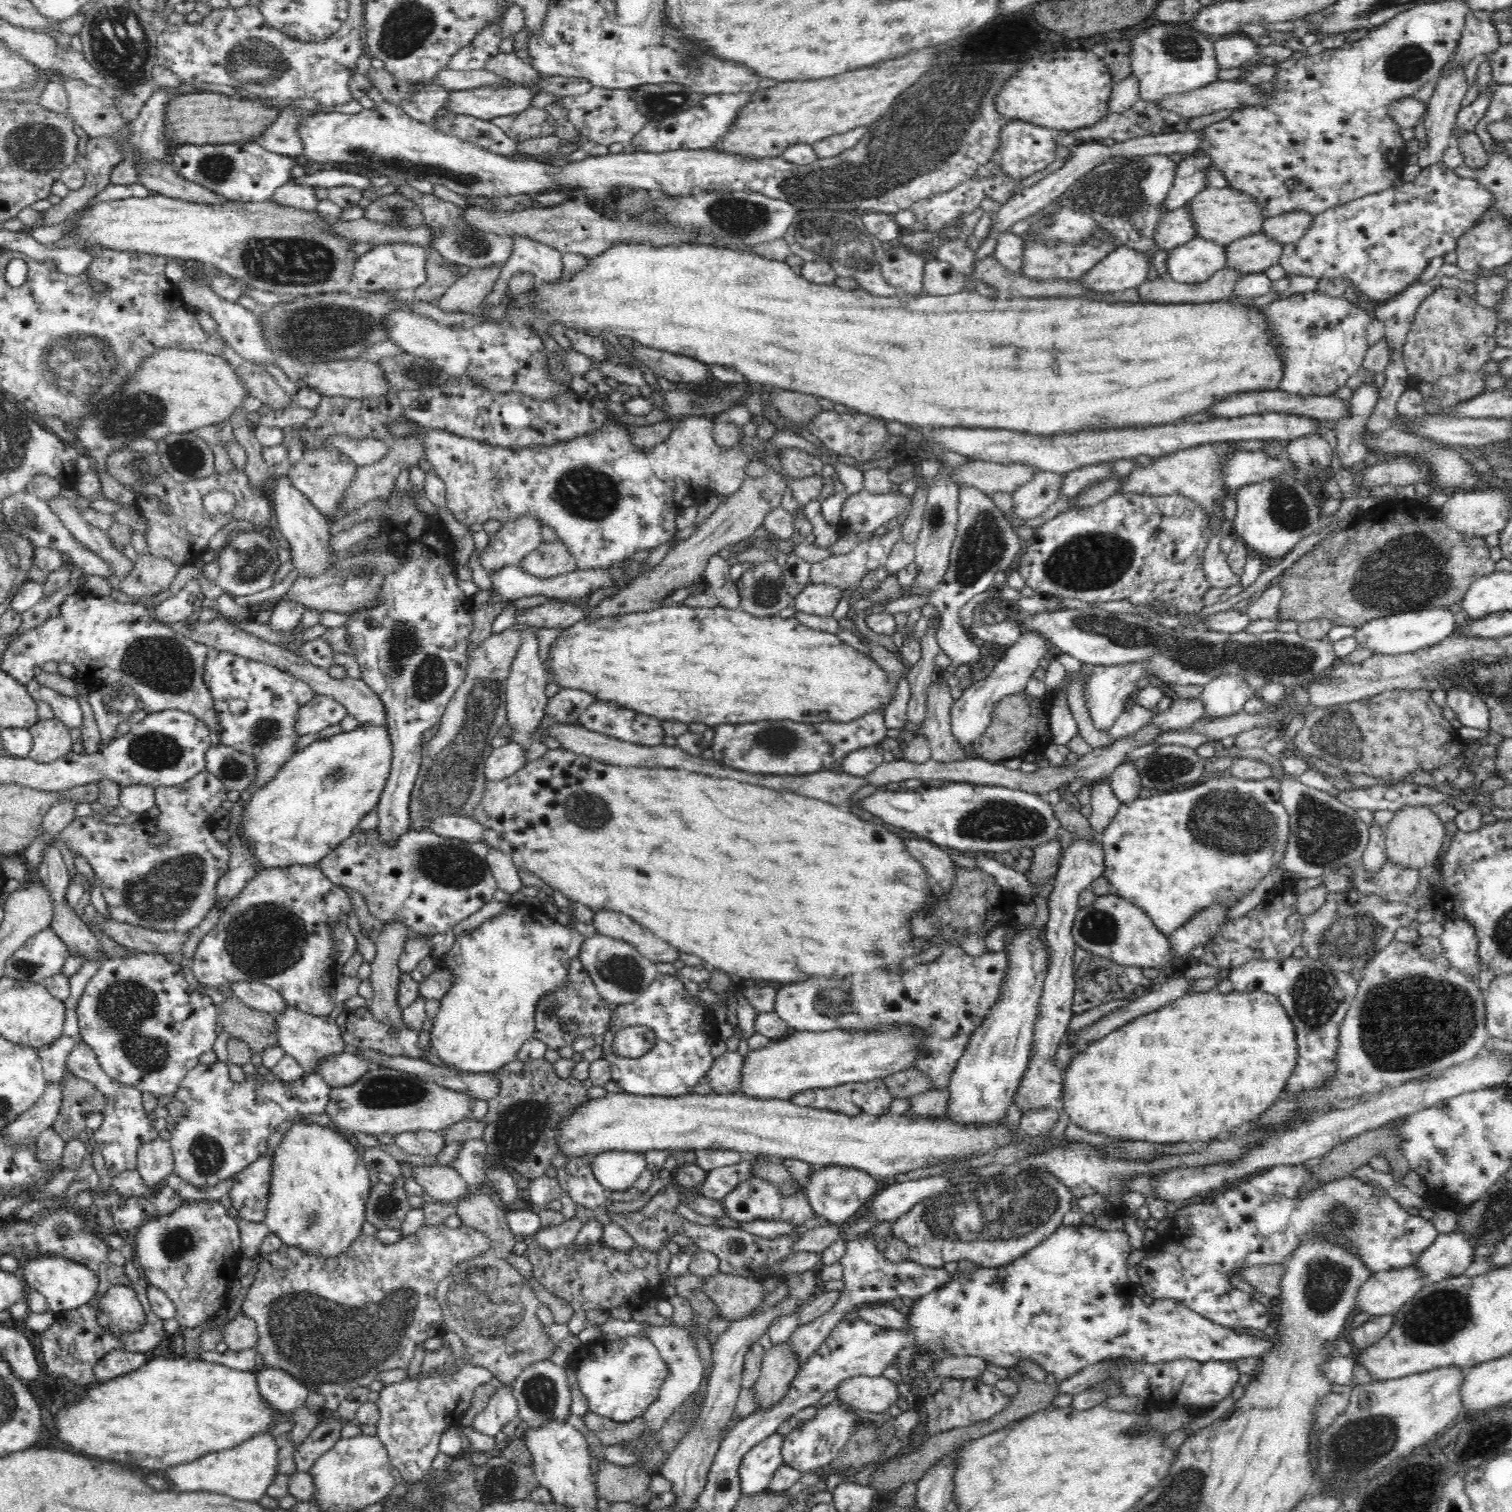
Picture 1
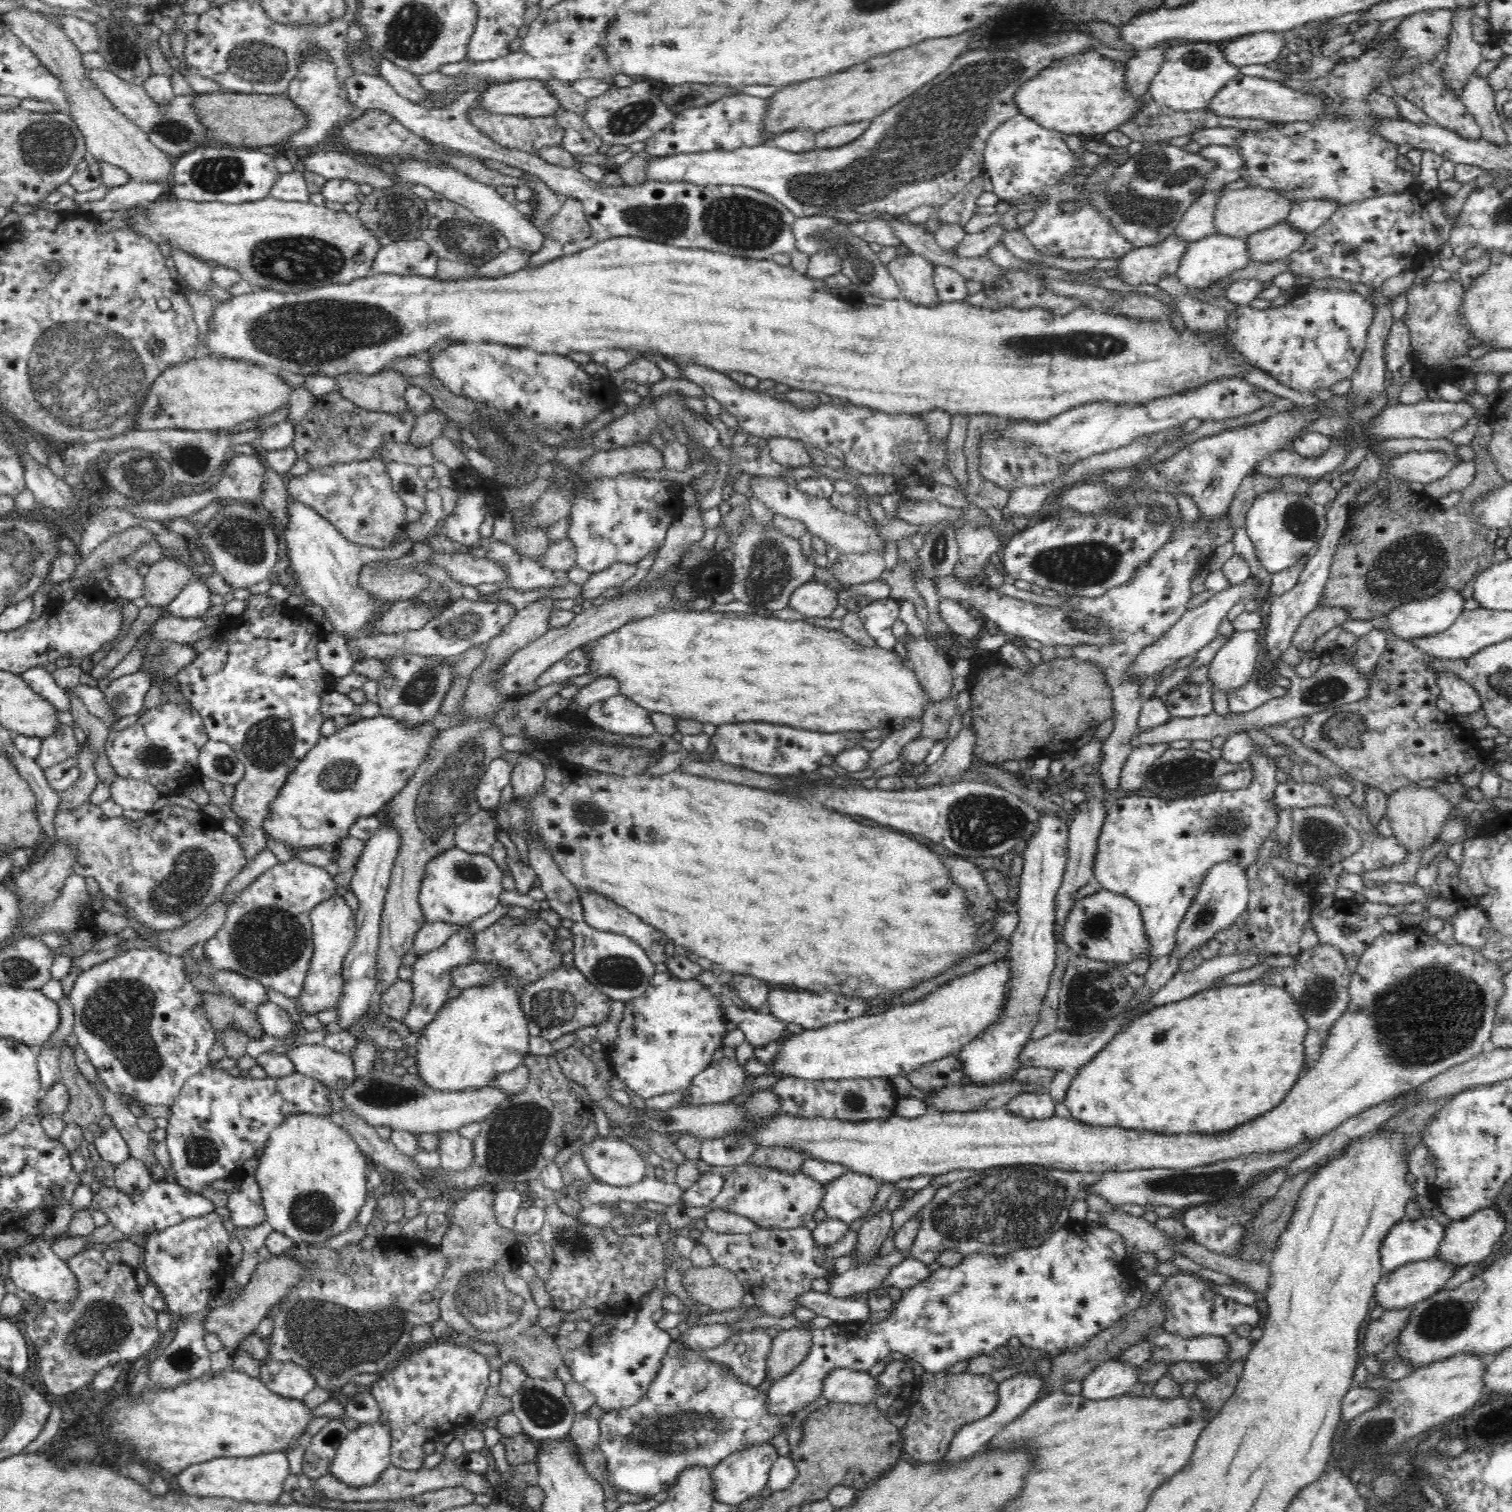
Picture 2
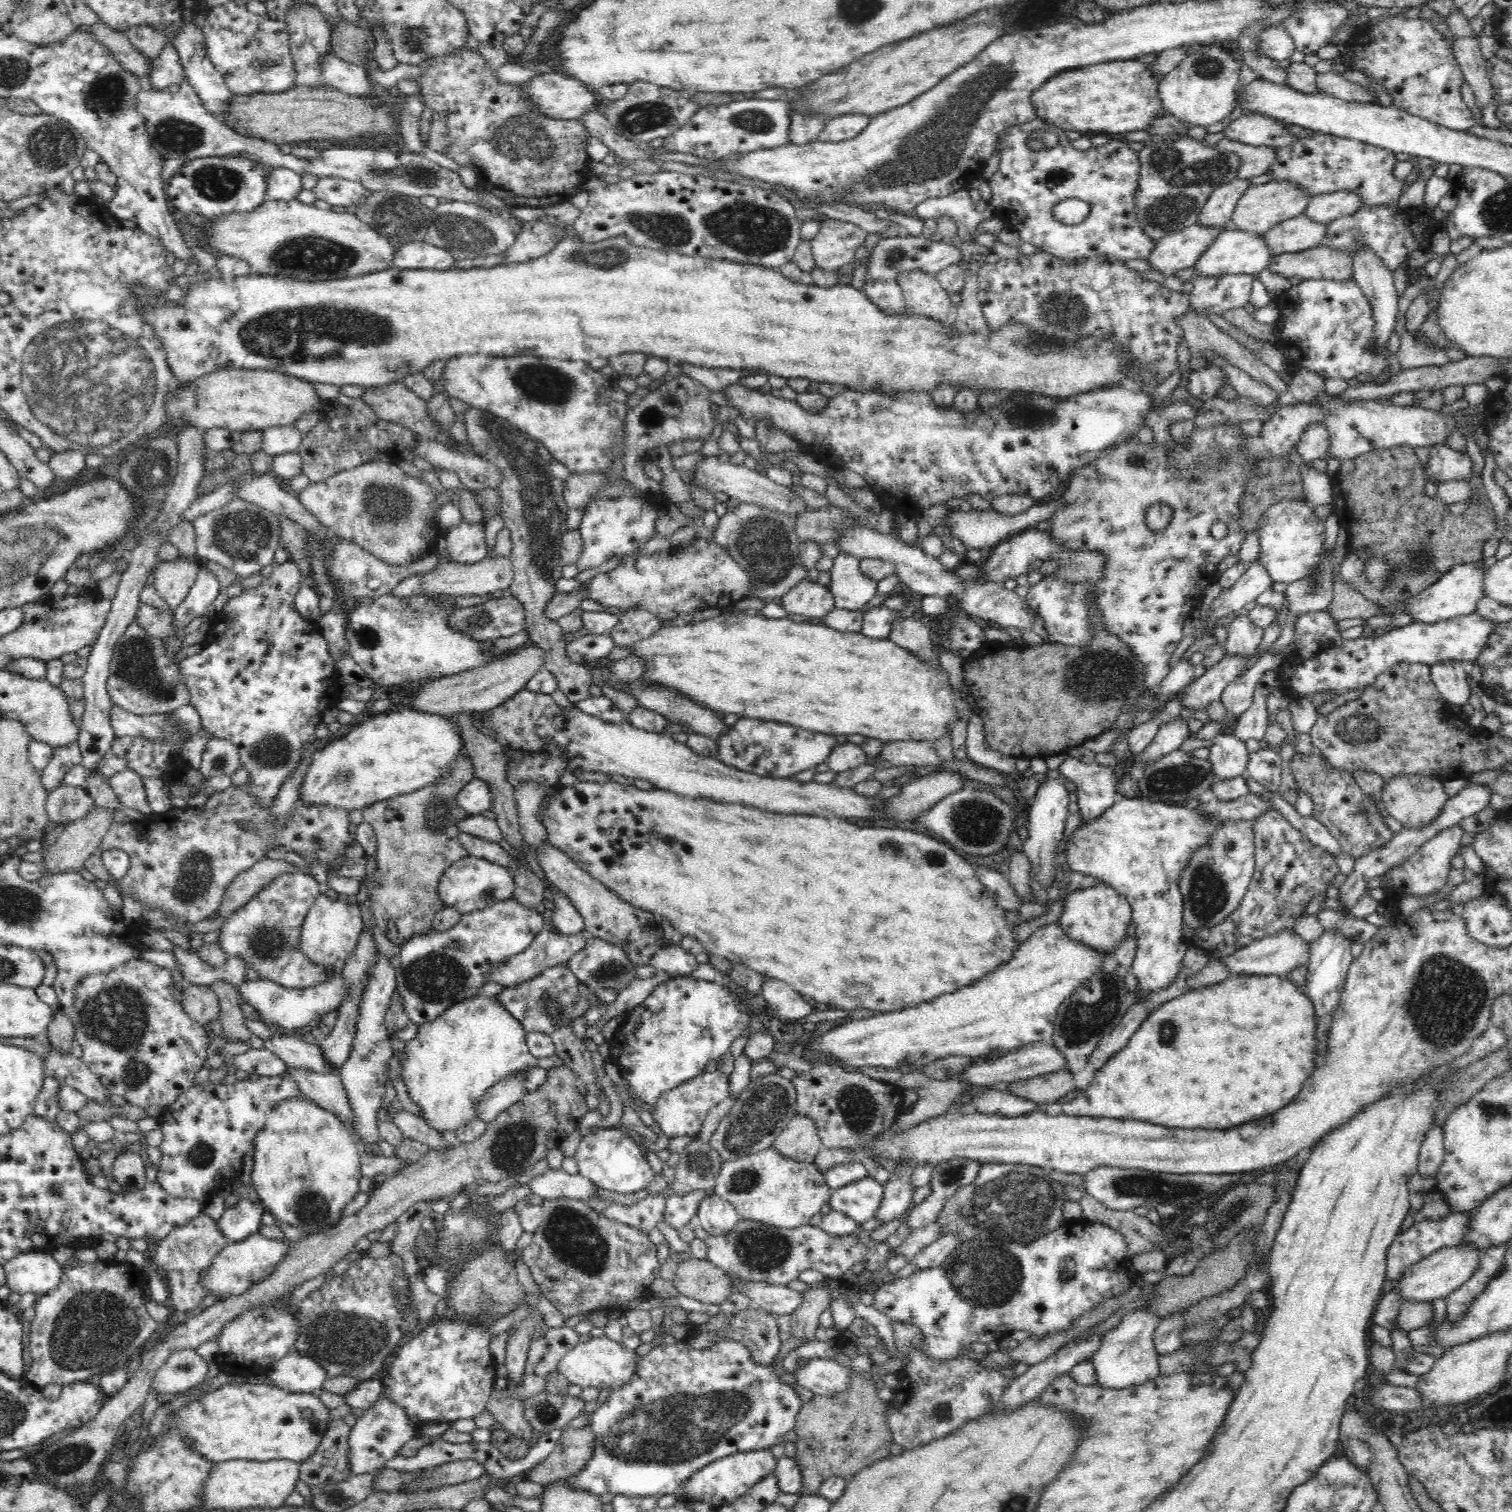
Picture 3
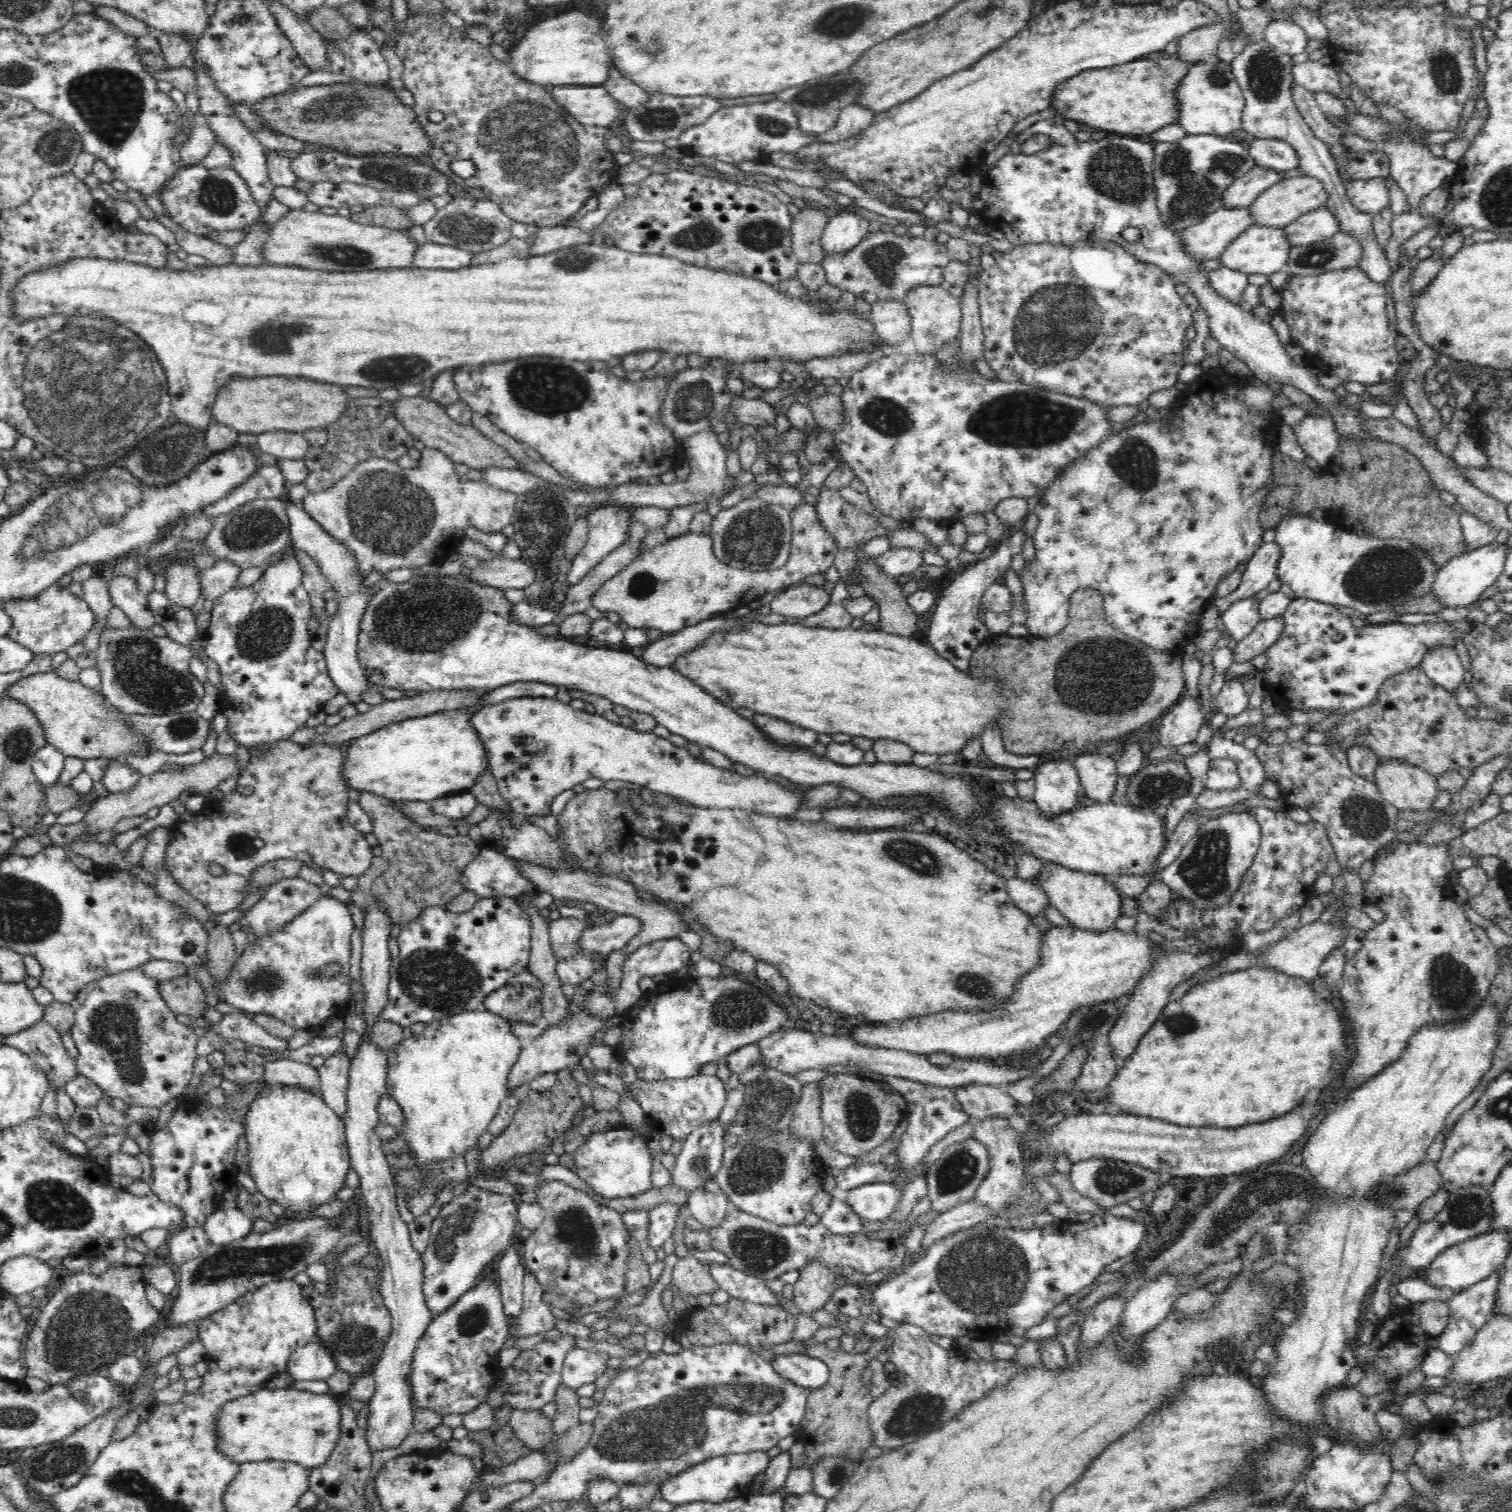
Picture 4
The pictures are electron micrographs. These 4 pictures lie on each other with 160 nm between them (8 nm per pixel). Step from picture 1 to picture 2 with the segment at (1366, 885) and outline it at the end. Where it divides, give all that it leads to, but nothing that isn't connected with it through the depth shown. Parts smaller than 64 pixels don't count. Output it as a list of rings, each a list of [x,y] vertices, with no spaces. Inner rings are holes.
[[[1332,794],[1332,797],[1334,797],[1334,802],[1328,805],[1336,809],[1348,821],[1348,825],[1360,833],[1360,838],[1362,838],[1362,846],[1352,856],[1343,860],[1344,869],[1363,875],[1373,869],[1390,868],[1392,864],[1398,864],[1404,860],[1407,850],[1395,835],[1386,837],[1378,833],[1365,809],[1350,801],[1350,796],[1342,797]]]

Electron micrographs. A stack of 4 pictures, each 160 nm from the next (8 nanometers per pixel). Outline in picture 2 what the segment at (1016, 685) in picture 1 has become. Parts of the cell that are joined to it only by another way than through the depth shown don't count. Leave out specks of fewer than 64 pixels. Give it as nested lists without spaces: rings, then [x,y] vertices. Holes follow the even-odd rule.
[[[972,727],[961,730],[959,735],[948,743],[937,761],[916,775],[917,789],[929,789],[964,780],[965,772],[976,761],[973,755],[974,742],[976,735]]]

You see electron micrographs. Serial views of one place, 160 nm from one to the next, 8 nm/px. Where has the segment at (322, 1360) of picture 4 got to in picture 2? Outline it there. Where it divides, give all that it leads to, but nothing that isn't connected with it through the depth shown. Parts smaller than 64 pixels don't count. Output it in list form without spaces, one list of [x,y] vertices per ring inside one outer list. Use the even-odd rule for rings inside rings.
[[[272,1356],[260,1366],[259,1378],[272,1392],[286,1399],[303,1400],[317,1386],[316,1379],[307,1368]]]

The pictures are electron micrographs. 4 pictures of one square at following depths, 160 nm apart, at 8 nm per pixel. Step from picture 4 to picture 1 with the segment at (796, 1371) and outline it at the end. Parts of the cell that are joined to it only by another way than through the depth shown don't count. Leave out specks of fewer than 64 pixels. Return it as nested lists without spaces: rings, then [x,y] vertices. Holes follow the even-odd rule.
[[[852,1376],[837,1386],[837,1399],[854,1409],[879,1413],[897,1411],[898,1383],[880,1376]]]

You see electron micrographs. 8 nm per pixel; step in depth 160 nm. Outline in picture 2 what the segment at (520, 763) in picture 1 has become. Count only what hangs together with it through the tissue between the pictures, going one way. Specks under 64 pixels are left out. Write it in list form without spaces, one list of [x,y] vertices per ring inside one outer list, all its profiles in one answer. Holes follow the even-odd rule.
[[[502,758],[493,760],[474,790],[476,803],[484,810],[493,811],[499,804],[502,788],[510,784],[512,771],[512,766],[506,760]]]

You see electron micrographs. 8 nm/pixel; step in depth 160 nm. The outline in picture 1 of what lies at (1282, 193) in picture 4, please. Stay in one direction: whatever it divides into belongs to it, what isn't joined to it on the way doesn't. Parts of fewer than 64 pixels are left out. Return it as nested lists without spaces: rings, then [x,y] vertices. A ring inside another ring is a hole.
[[[1230,186],[1206,187],[1189,202],[1189,205],[1198,237],[1226,246],[1243,237],[1260,233],[1263,230],[1264,221],[1270,217],[1265,214],[1265,206],[1255,200],[1254,196]]]

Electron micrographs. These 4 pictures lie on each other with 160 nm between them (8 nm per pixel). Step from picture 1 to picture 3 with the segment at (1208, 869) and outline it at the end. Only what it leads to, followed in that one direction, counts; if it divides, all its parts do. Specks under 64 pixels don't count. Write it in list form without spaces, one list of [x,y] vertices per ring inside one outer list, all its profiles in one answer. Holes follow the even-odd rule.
[[[1262,746],[1258,752],[1249,755],[1247,774],[1254,777],[1264,788],[1270,792],[1278,793],[1282,780],[1282,760],[1274,746]],[[1119,797],[1110,808],[1106,808],[1098,818],[1082,820],[1068,839],[1064,853],[1067,865],[1074,872],[1095,876],[1099,882],[1115,888],[1130,903],[1133,924],[1136,926],[1138,948],[1131,972],[1136,977],[1136,990],[1140,996],[1151,995],[1167,989],[1183,974],[1183,960],[1188,946],[1187,932],[1183,922],[1183,898],[1178,887],[1180,870],[1188,864],[1190,854],[1210,840],[1218,821],[1206,821],[1193,804],[1173,805],[1162,801],[1148,801],[1142,798]]]

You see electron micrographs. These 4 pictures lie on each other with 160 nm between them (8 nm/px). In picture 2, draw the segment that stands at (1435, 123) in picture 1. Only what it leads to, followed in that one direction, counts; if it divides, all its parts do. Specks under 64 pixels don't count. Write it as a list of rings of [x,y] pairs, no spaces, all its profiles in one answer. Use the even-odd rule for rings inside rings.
[[[1459,7],[1452,10],[1452,31],[1449,44],[1443,55],[1445,67],[1443,75],[1454,93],[1462,94],[1468,74],[1472,74],[1483,61],[1482,47],[1474,40],[1472,18],[1476,16],[1474,7]]]

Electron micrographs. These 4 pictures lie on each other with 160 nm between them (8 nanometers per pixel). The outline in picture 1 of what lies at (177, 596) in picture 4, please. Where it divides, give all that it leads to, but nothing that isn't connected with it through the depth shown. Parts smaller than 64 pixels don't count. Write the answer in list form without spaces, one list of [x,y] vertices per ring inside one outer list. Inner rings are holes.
[[[151,553],[137,556],[133,570],[115,585],[115,588],[134,598],[151,599],[157,594],[170,590],[172,582],[178,578],[182,566],[171,560],[156,558]]]

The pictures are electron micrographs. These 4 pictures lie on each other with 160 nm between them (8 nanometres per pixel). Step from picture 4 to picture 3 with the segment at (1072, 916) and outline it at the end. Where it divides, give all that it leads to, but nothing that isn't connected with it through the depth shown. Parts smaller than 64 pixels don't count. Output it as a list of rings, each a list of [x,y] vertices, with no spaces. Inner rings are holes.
[[[1099,882],[1090,888],[1078,888],[1061,899],[1063,912],[1059,922],[1070,939],[1080,941],[1096,951],[1112,951],[1127,938],[1132,909],[1128,899],[1115,888]]]

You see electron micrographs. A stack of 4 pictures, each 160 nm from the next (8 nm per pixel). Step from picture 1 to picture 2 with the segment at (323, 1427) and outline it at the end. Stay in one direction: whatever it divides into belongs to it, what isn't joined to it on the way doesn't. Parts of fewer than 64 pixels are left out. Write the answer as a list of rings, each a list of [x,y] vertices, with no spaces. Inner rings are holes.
[[[333,1419],[332,1422],[326,1424],[312,1438],[310,1446],[307,1446],[304,1452],[304,1475],[314,1482],[332,1475],[330,1473],[332,1462],[338,1456],[338,1449],[348,1436],[348,1428],[341,1420]]]

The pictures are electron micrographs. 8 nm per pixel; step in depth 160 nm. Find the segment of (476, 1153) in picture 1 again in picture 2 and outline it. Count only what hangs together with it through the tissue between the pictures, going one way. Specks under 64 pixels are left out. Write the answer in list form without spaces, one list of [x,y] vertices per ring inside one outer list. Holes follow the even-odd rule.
[[[458,1131],[434,1132],[438,1139],[436,1151],[440,1156],[440,1168],[443,1170],[464,1170],[474,1160],[472,1140],[460,1136]]]

